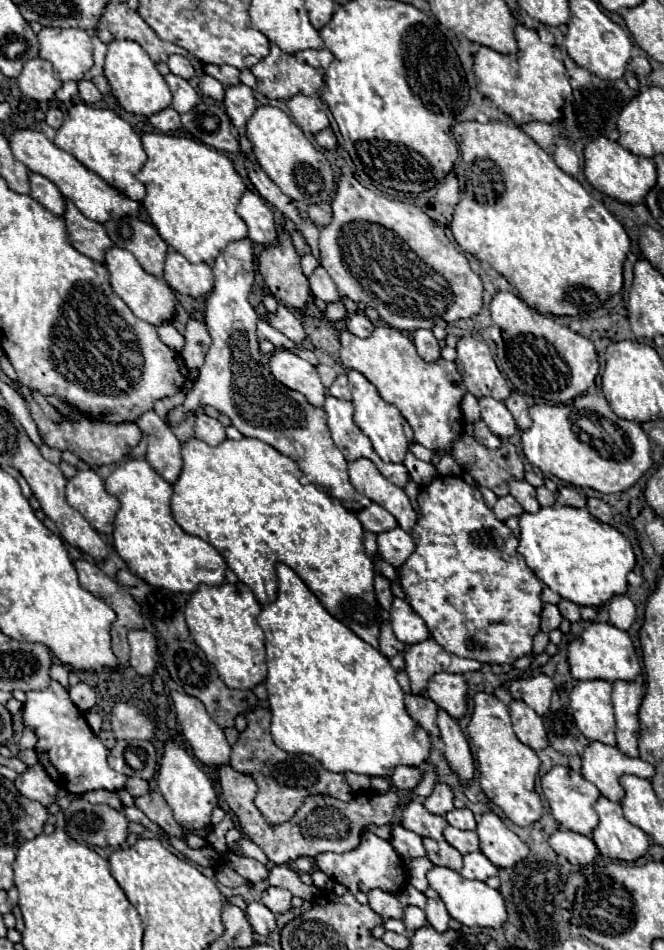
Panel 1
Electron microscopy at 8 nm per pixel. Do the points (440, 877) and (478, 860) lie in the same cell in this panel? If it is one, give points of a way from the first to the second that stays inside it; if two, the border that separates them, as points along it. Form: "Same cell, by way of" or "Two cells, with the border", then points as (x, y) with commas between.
Two cells, with the border (459, 872), (464, 878), (467, 878), (468, 880), (479, 880), (480, 882), (485, 882)

